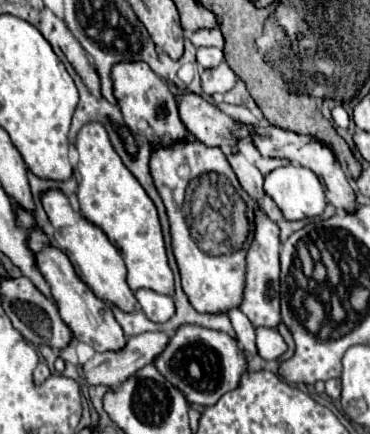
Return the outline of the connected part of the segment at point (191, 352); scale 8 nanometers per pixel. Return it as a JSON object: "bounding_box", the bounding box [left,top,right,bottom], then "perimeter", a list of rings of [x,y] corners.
{"bounding_box":[156,325,248,407],"perimeter":[[[182,325],[170,339],[164,353],[156,357],[156,367],[174,387],[182,391],[188,403],[210,407],[216,405],[224,393],[230,393],[230,389],[238,389],[242,373],[248,371],[248,361],[236,339],[230,335],[206,327]]]}

